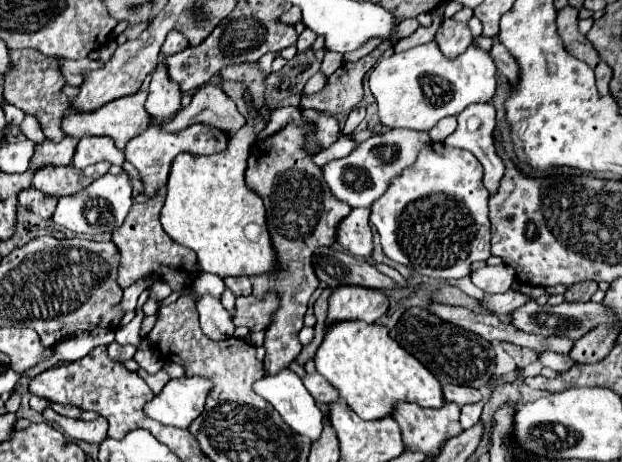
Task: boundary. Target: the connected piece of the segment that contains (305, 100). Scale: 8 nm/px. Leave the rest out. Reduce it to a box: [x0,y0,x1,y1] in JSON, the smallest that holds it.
[302,51,384,115]

